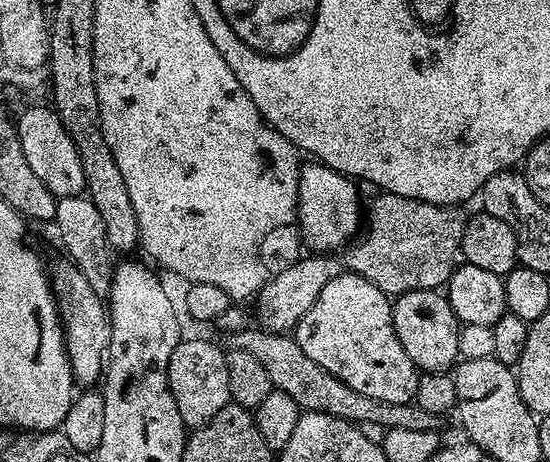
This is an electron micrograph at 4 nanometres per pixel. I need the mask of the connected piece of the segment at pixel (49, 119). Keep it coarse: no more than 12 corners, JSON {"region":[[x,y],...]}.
{"region":[[51,105],[18,118],[22,156],[57,199],[85,193],[82,160]]}

